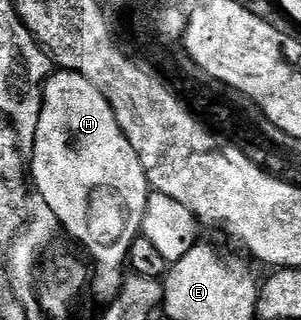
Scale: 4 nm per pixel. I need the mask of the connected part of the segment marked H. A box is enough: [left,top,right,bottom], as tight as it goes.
[28,72,151,303]

